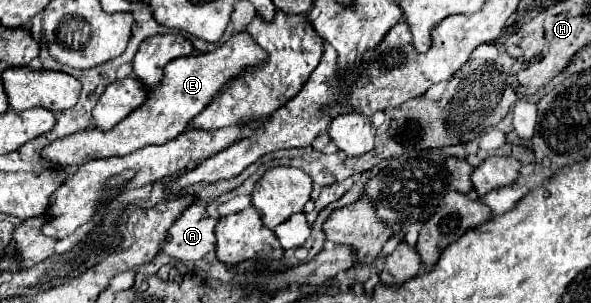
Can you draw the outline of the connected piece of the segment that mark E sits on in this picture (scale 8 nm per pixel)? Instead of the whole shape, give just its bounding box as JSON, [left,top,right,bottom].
[41,32,267,166]

